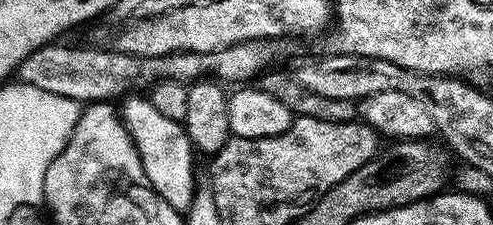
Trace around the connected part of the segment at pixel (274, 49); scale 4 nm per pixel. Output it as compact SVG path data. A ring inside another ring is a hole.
M254 39L211 53L178 51L165 57L142 59L114 49L66 47L63 41L56 41L29 53L29 57L21 61L17 79L25 85L37 85L37 89L45 89L45 93L58 93L60 97L76 99L80 105L86 105L92 101L111 101L114 95L123 97L136 89L150 88L152 83L161 79L190 85L197 79L214 77L227 85L243 85L274 64L271 62L278 57L279 47L280 44L273 39Z

